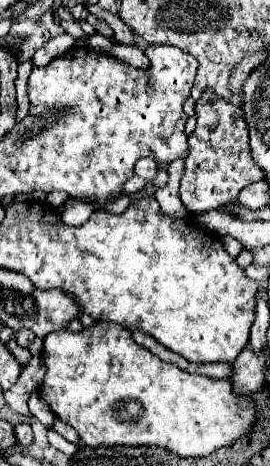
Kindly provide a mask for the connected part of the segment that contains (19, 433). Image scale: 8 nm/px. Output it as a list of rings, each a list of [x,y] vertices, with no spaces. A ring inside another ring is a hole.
[[[20,423],[16,425],[16,439],[18,439],[18,445],[26,447],[32,443],[32,427],[28,423]]]

